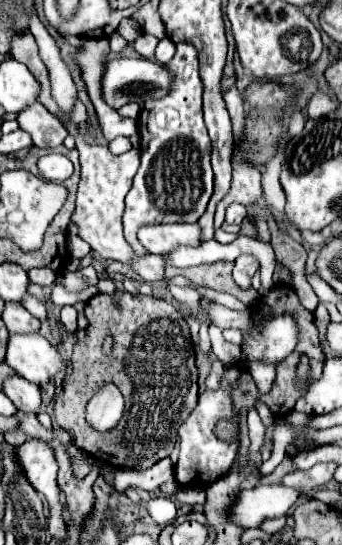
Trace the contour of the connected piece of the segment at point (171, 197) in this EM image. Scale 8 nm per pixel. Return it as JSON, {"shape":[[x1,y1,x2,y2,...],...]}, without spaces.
{"shape":[[177,43,175,57,167,67,175,75,173,91,163,99,147,99,139,113,141,137,141,167,133,179,133,187,125,197,125,239,135,257,147,255,137,239,137,231,157,223,195,223,205,213,213,195,211,171,211,139,203,123,201,95,203,83,199,77,197,49,191,43]]}

